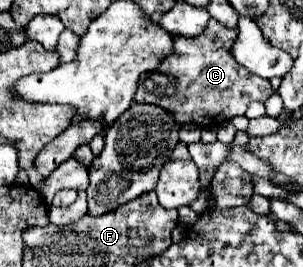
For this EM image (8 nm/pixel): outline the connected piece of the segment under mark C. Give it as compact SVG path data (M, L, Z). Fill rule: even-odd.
M211 19L205 31L195 37L175 35L173 55L165 57L155 71L143 75L135 101L159 105L173 111L181 125L193 123L199 127L217 127L235 115L245 115L251 101L267 101L273 95L271 83L261 77L249 77L233 55L229 55L235 37L237 29L221 27L215 19ZM241 71L245 71L245 75L241 75Z

